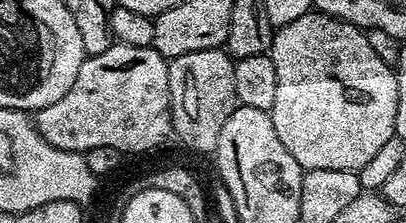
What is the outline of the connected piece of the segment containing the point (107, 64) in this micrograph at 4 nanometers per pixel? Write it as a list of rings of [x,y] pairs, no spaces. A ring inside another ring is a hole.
[[[117,42],[110,45],[104,54],[87,56],[80,66],[80,74],[76,74],[76,82],[72,82],[72,90],[60,98],[60,102],[52,102],[52,106],[44,106],[33,117],[34,127],[52,146],[69,152],[85,154],[92,146],[112,146],[118,152],[146,152],[162,143],[166,135],[170,136],[170,91],[168,90],[168,70],[170,65],[166,57],[161,56],[152,46],[128,46]]]

